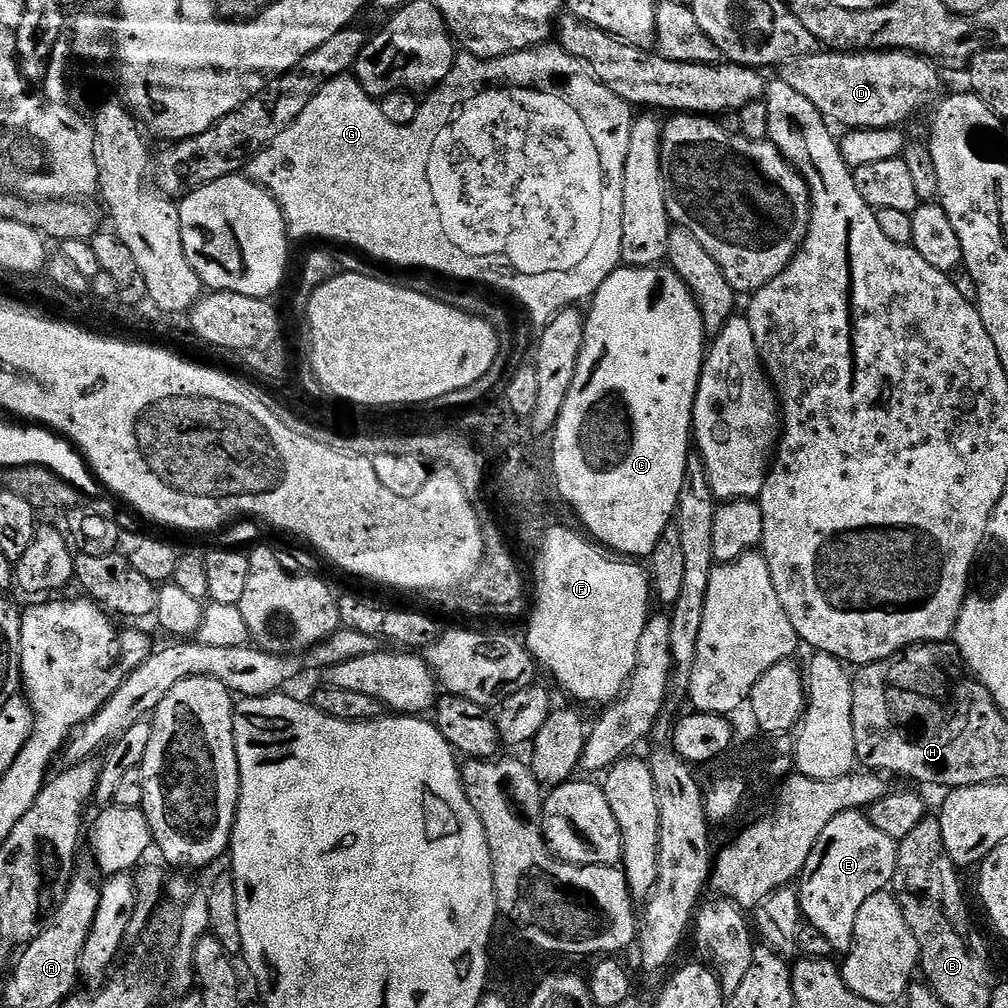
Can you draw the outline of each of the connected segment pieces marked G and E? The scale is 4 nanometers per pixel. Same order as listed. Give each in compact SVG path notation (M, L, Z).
M559 46L527 48L525 52L511 52L502 58L494 58L493 60L483 60L477 56L472 56L469 52L461 51L456 57L456 63L452 66L452 73L441 84L437 84L435 88L427 93L428 100L426 96L426 99L421 103L418 118L414 118L414 122L410 122L406 126L398 126L394 122L390 122L390 118L386 118L386 114L382 114L379 103L366 94L366 90L355 75L345 74L339 76L326 86L322 86L322 90L318 90L318 94L314 94L310 106L306 106L306 110L302 110L302 114L298 114L296 121L290 126L286 126L286 130L282 130L282 134L278 134L278 138L274 138L274 142L270 142L270 146L266 146L255 156L250 164L250 169L252 168L250 178L255 184L263 186L278 202L278 206L284 215L284 221L288 223L289 237L296 239L297 236L298 239L304 240L307 236L317 236L320 240L341 240L342 243L353 244L354 247L369 252L374 259L385 260L388 264L401 264L404 268L429 268L432 272L441 272L444 276L453 276L454 279L452 280L456 282L477 280L480 284L489 284L492 288L501 288L502 291L509 292L532 315L532 320L537 326L549 324L562 309L579 305L581 303L579 300L591 301L602 286L602 282L606 282L606 278L610 278L610 274L621 267L622 264L620 258L623 236L622 190L624 189L624 171L626 170L626 150L630 146L632 124L580 124L580 118L582 118L580 116L580 92L596 92L596 84L588 84L587 70L576 72L576 68L578 69L578 61Z
M860 810L838 814L818 834L818 842L814 842L814 850L810 850L810 858L806 858L806 866L798 877L798 895L800 910L805 921L812 923L812 928L839 954L846 954L854 942L854 922L858 918L858 910L862 910L862 902L870 898L870 894L885 891L891 885L896 869L897 841L891 840L886 833L878 830L874 822Z

